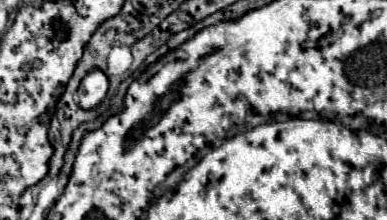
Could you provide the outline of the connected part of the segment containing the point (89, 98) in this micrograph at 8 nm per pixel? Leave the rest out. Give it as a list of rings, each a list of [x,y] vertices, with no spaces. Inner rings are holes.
[[[92,69],[80,83],[78,105],[86,111],[94,109],[106,97],[106,91],[108,91],[108,77],[102,71]]]

